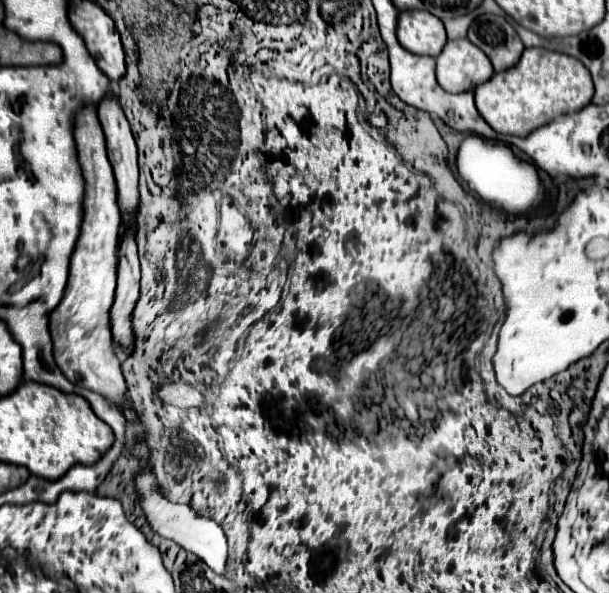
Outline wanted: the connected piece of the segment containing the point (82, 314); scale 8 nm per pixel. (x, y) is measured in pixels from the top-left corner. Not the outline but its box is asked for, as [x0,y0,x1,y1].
[49,104,127,410]

